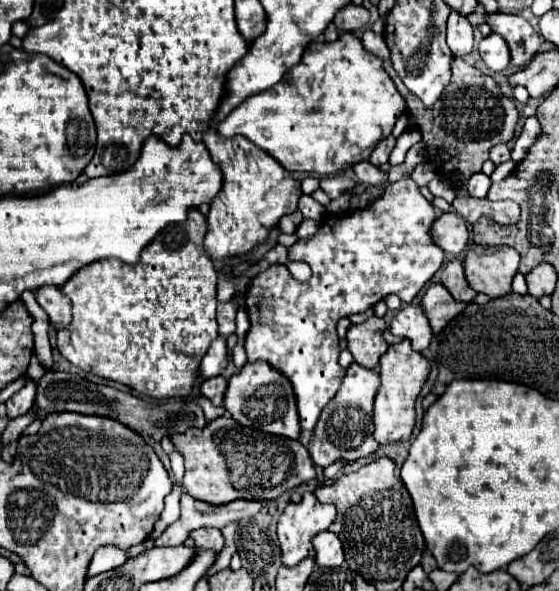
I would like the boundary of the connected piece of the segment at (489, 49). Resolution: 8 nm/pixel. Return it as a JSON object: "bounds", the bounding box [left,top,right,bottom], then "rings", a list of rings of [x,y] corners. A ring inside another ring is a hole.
{"bounds":[480,34,510,72],"rings":[[[490,34],[480,42],[480,56],[484,60],[484,64],[494,70],[494,72],[502,72],[508,64],[510,64],[510,50],[508,50],[508,42],[504,42],[502,36],[498,34]]]}

